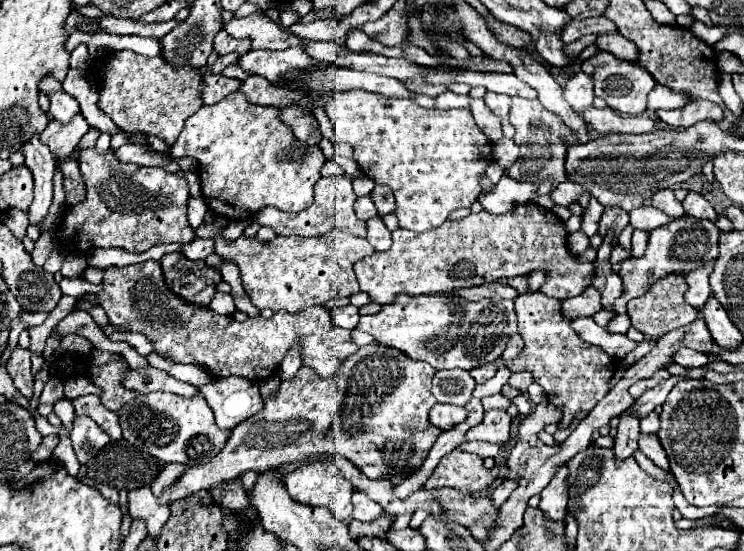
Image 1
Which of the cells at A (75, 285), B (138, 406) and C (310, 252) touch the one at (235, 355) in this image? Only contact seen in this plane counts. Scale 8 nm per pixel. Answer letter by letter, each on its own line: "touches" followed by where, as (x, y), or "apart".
A: touches (102, 289)
B: apart
C: touches (298, 312)

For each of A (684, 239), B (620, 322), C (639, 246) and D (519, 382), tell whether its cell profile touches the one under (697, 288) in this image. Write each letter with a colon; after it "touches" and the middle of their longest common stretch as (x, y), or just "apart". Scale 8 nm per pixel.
A: touches (697, 268)
B: apart
C: apart
D: apart

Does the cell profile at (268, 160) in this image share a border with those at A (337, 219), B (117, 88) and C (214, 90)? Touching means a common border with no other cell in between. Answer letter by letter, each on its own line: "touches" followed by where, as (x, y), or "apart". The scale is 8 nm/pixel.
A: touches (292, 212)
B: touches (184, 124)
C: touches (222, 98)

